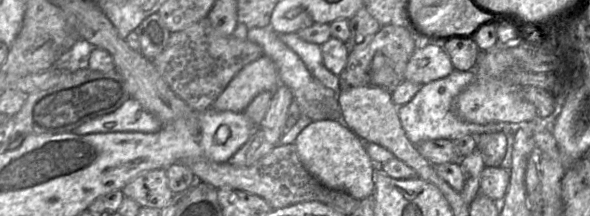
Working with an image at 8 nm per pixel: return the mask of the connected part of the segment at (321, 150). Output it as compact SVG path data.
M341 120L313 121L298 134L294 144L306 170L324 186L346 192L359 200L374 194L373 161L365 150L364 142Z

